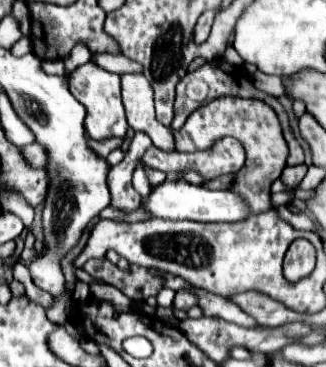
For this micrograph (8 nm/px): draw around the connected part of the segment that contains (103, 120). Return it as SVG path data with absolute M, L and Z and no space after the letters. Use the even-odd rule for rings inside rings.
M93 61L77 67L69 75L69 89L73 97L79 99L79 103L85 105L87 117L85 117L85 131L91 139L111 139L111 137L125 137L127 135L127 117L121 97L121 77L109 71L103 71Z

